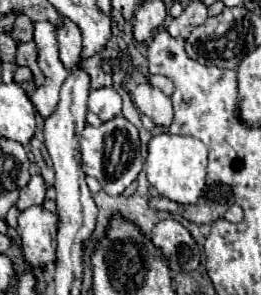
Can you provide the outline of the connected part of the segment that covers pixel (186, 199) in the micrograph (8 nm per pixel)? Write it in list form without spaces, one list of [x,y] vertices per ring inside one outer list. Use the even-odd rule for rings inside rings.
[[[159,133],[149,143],[149,155],[145,161],[145,171],[149,183],[157,189],[161,197],[177,201],[181,205],[195,205],[205,187],[207,175],[207,147],[195,137]]]

